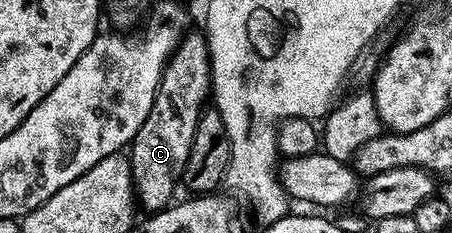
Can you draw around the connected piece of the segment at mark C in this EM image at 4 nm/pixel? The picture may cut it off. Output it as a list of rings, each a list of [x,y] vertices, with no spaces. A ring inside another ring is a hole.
[[[187,30],[166,62],[152,109],[128,149],[136,199],[148,213],[161,211],[175,198],[174,191],[180,185],[191,153],[196,125],[212,95],[210,50],[205,34],[194,30]]]

